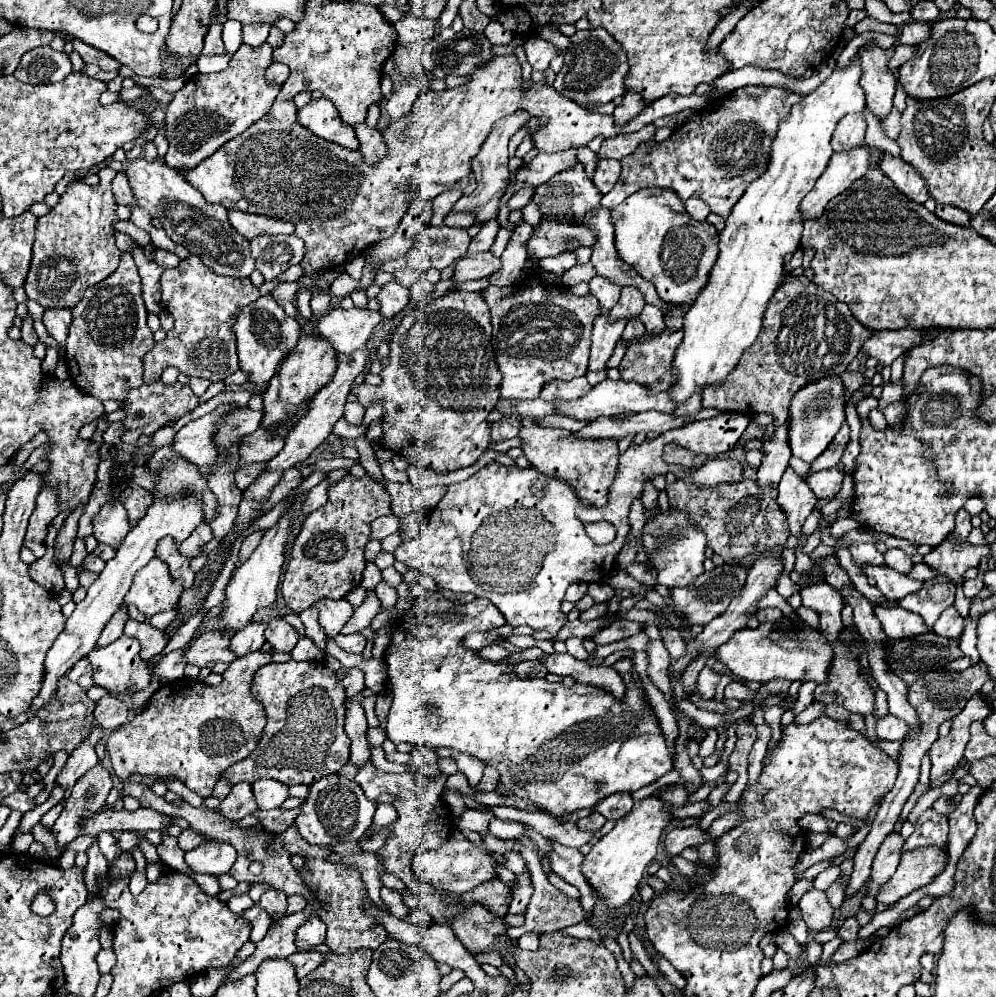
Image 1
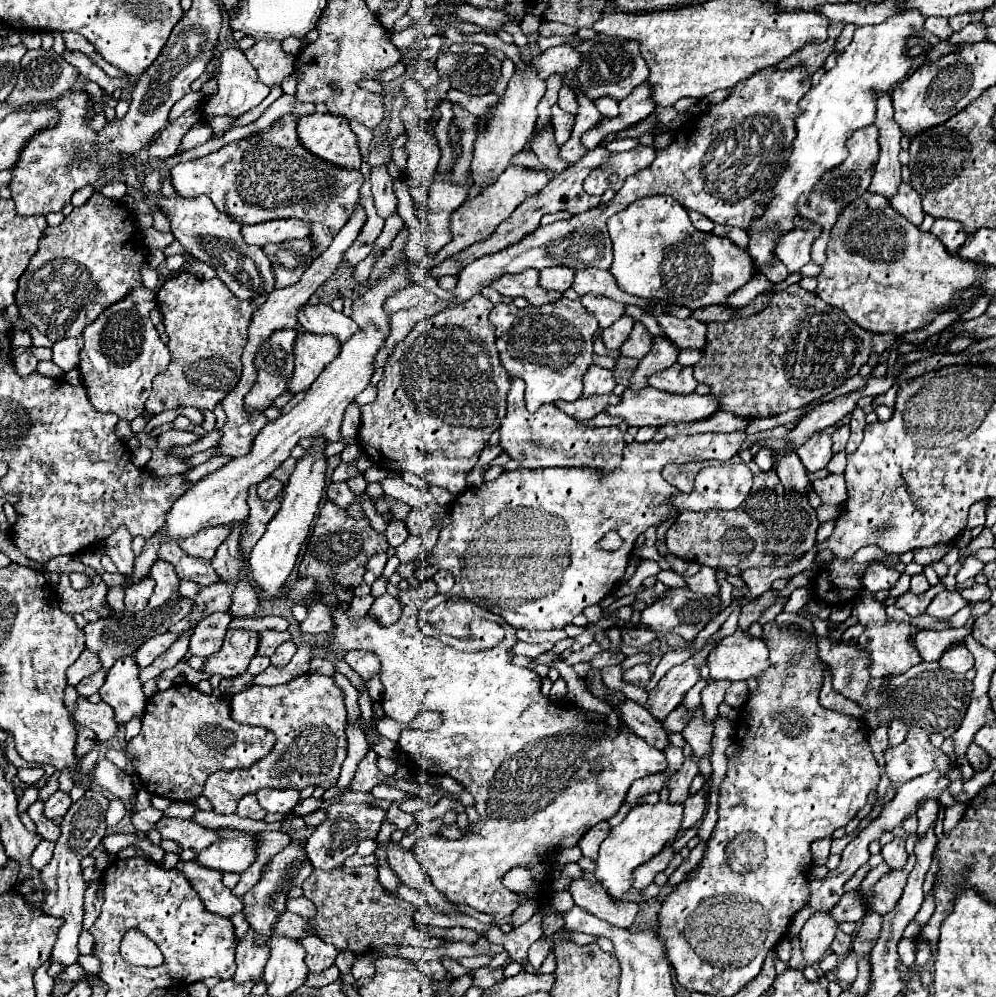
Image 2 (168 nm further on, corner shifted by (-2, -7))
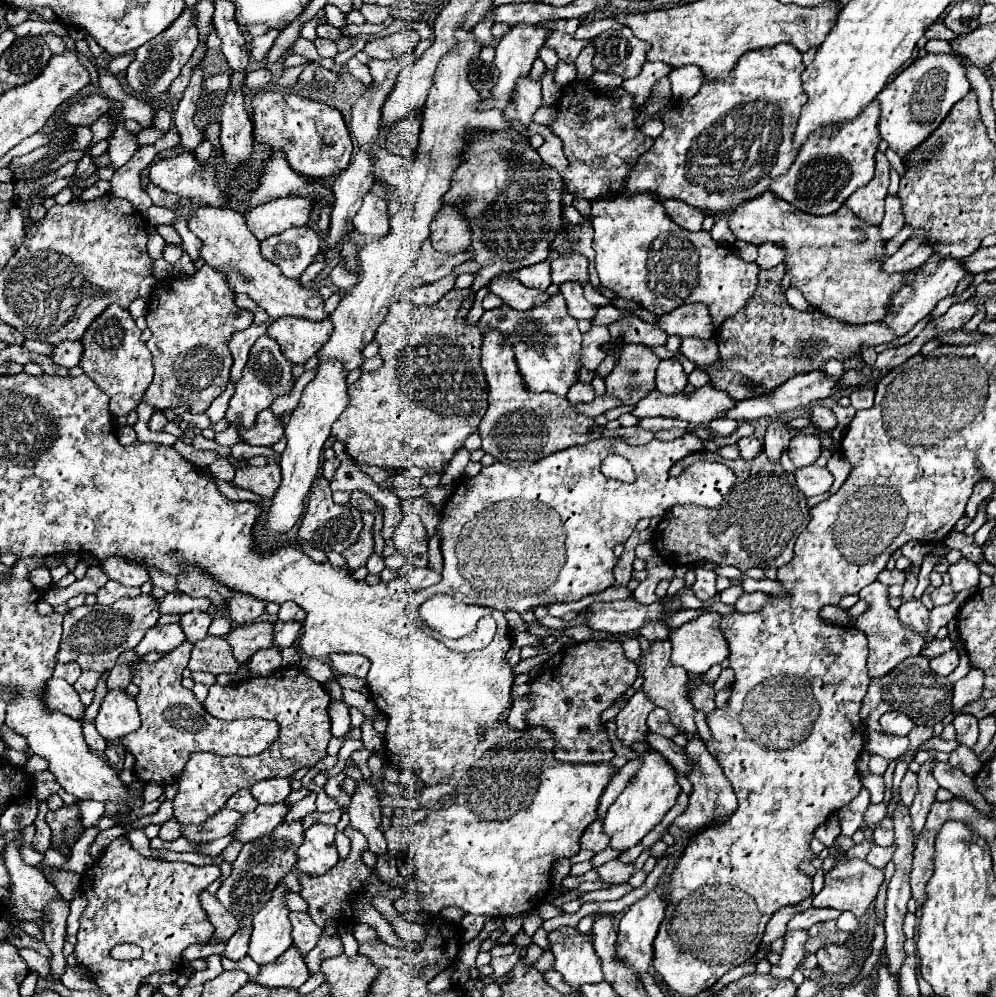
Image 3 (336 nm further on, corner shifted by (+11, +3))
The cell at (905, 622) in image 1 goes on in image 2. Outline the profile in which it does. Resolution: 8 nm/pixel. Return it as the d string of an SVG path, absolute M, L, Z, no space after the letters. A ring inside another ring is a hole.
M969 617L969 621L963 627L959 627L959 629L945 629L945 631L921 629L921 631L911 635L911 641L915 643L915 647L917 647L917 651L919 651L923 661L937 661L947 647L951 647L953 643L963 641L965 635L971 633L973 621L975 619Z

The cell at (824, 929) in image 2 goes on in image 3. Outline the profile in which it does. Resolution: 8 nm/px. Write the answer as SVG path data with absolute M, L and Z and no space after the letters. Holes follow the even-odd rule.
M788 931L784 935L784 951L780 955L782 959L778 965L772 965L772 969L770 969L770 975L774 979L786 981L792 977L794 969L798 969L798 965L806 957L806 951L804 951L806 939L808 939L806 931Z

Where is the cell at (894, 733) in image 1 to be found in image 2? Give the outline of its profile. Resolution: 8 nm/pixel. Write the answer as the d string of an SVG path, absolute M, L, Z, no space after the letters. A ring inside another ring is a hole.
M895 719L891 725L889 725L889 745L897 745L897 743L903 743L907 737L907 725L899 719Z

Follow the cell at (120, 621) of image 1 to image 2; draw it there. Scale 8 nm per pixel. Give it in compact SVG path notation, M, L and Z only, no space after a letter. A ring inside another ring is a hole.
M85 649L83 655L69 667L69 671L67 671L67 683L75 685L75 683L79 683L81 679L93 675L99 669L101 669L101 661L97 659L97 655L93 655L93 651Z

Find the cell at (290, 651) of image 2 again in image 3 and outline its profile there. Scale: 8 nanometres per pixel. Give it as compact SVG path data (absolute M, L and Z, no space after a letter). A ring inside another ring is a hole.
M260 649L248 659L248 669L256 677L266 677L276 669L280 669L280 665L282 665L282 657L278 649Z

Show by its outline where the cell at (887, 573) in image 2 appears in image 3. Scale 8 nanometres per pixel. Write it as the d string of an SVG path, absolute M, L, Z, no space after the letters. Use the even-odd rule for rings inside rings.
M884 569L884 571L878 575L878 579L880 579L884 585L902 585L902 583L906 581L906 573L904 573L904 571L898 571L898 569L894 569L894 571Z

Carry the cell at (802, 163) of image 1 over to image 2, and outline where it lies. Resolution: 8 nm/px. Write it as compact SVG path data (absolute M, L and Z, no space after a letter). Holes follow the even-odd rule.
M905 11L879 25L857 27L853 41L837 57L837 65L831 71L827 71L821 77L819 85L811 87L807 95L801 99L801 115L797 115L795 119L797 137L793 141L789 163L783 175L779 177L777 185L773 187L773 199L765 205L763 215L759 215L747 229L747 253L753 261L755 271L761 271L763 265L773 265L773 247L777 247L781 237L789 229L793 229L799 217L797 199L803 193L809 195L809 191L817 187L825 173L835 171L839 163L845 161L845 141L851 137L851 133L875 121L875 93L889 91L895 83L907 77L911 69L911 59L903 55L907 47L905 39L915 35L915 31L923 29L923 21L925 19L919 15L919 11Z

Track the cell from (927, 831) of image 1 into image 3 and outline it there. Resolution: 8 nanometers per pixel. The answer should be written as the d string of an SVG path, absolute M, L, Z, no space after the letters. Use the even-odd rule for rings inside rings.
M906 771L904 779L902 779L902 785L900 785L900 799L906 807L910 807L914 795L916 795L916 773Z

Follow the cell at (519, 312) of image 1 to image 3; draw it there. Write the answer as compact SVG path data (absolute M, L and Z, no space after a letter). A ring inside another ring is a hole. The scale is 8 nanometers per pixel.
M558 293L550 299L552 301L548 301L548 305L540 305L538 309L534 311L530 309L526 313L514 311L508 305L484 311L478 327L496 327L508 337L516 353L518 369L530 391L534 393L550 391L550 393L566 397L568 389L578 381L582 333L578 331L576 321L572 321L572 317L568 315L564 297Z

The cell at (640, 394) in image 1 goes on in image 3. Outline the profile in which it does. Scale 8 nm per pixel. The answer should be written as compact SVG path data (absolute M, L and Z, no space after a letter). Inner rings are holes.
M712 383L696 389L692 395L660 395L658 391L648 393L636 407L636 417L672 417L684 419L692 425L706 425L712 419L726 417L726 413L736 405L736 401L726 393L716 389Z

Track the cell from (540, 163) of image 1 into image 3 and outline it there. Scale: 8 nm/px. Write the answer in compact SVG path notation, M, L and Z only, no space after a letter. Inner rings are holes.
M444 205L436 213L430 225L430 241L436 251L456 255L470 247L472 231L468 231L468 223L460 213L456 205Z

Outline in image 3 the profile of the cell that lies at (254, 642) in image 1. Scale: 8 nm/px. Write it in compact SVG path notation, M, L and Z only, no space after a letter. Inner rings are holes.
M276 621L276 623L274 623L276 645L278 645L280 649L284 649L284 647L292 647L292 645L298 641L300 631L302 631L302 623L300 623L300 621L288 621L288 623Z

